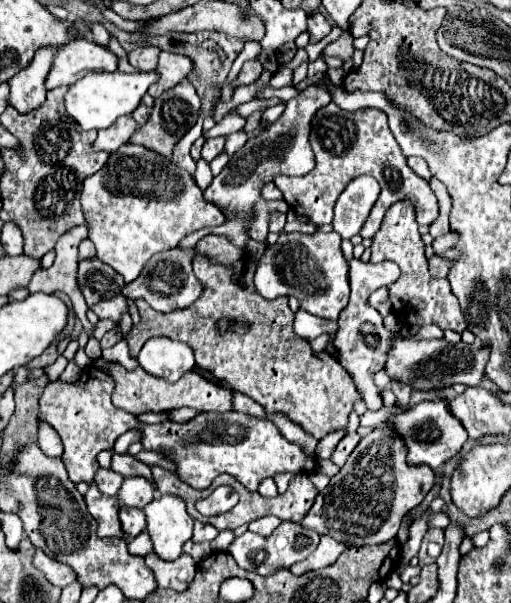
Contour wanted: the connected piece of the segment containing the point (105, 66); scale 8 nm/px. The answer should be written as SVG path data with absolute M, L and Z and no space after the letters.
M75 40L65 44L51 64L51 70L45 80L45 88L53 90L59 86L73 84L73 80L83 78L87 72L115 72L117 56L91 40Z

